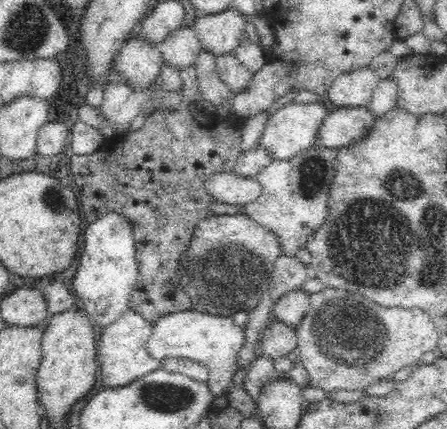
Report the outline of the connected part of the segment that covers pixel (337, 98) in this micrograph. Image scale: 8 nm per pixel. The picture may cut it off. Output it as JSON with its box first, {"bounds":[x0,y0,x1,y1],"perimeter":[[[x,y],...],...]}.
{"bounds":[328,66,381,107],"perimeter":[[[370,66],[359,67],[338,75],[328,97],[338,107],[368,106],[381,78]]]}

